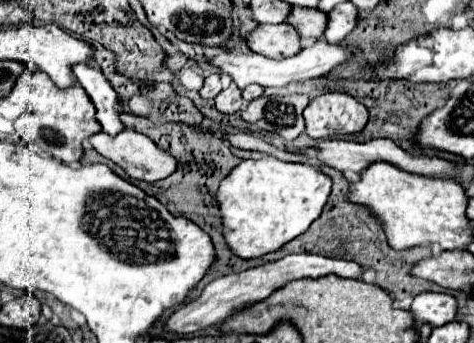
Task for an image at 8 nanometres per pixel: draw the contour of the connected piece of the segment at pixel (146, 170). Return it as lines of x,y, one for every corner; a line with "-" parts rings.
125,129
125,131
121,131
121,133
115,135
115,137
111,137
111,135
107,135
107,133
95,133
95,135
89,139
89,143
93,145
93,149
95,149
99,155
103,155
105,159
109,159
109,161
113,161
115,165
119,165
131,179
155,183
155,181
159,181
159,179
169,177
169,175
175,171
175,165
177,165
175,159
173,159
167,151
159,149
147,135
141,135
141,133
137,133
137,131

